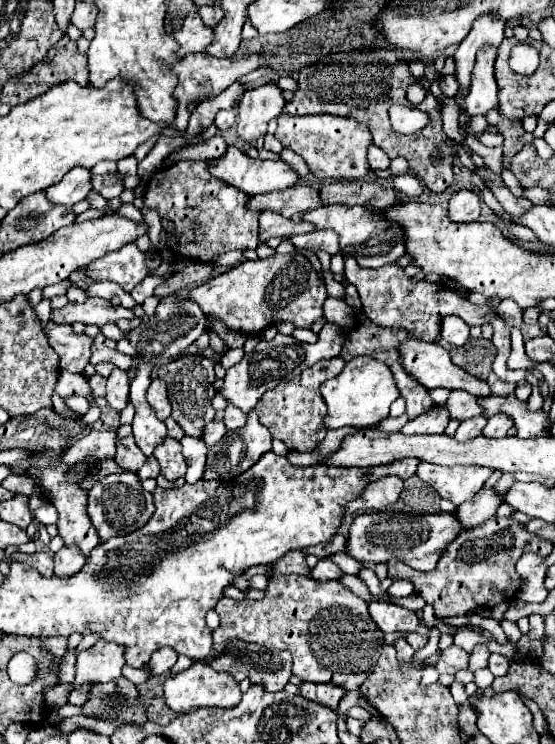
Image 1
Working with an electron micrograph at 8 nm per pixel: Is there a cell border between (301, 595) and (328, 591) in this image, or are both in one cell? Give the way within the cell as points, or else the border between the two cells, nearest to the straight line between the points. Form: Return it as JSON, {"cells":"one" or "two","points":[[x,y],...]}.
{"cells":"one","points":[[315,595]]}

